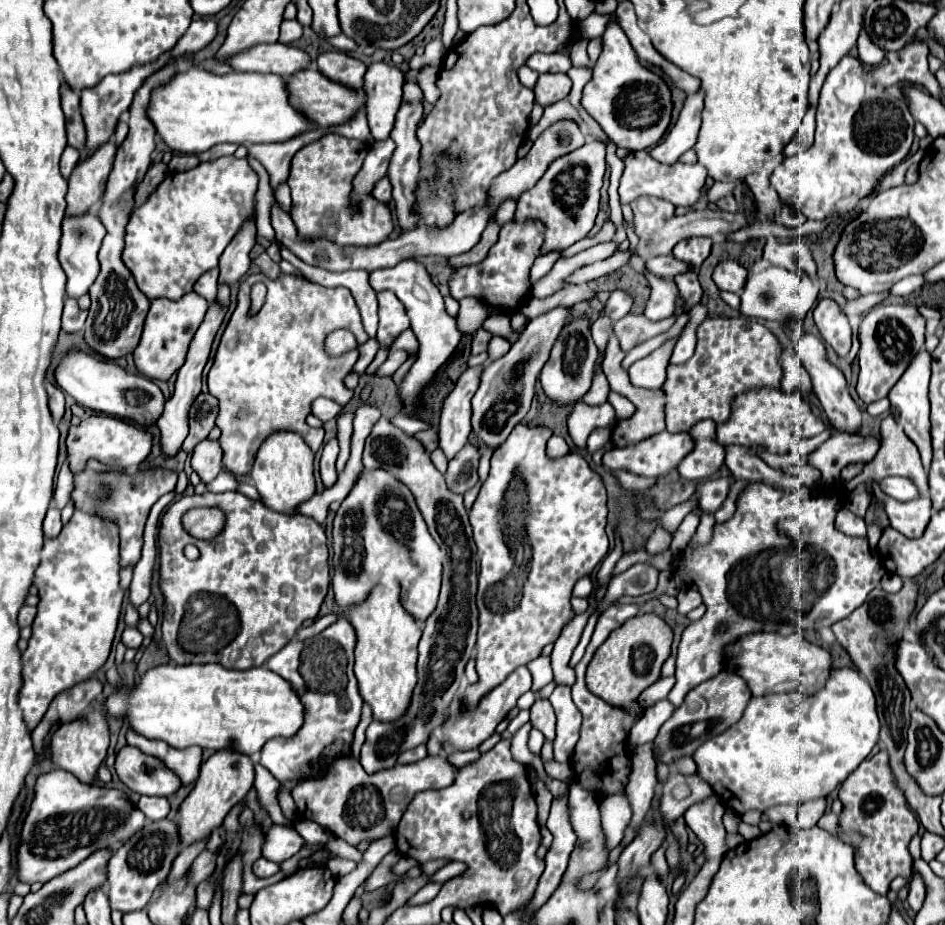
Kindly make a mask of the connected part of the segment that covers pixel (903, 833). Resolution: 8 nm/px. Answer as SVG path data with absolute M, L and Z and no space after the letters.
M885 749L875 753L871 759L865 759L839 789L839 799L843 803L841 813L841 839L855 845L855 867L863 875L865 883L879 895L887 895L889 883L895 877L911 877L913 859L907 851L911 837L919 829L919 821L911 811L903 791L891 775L889 755Z

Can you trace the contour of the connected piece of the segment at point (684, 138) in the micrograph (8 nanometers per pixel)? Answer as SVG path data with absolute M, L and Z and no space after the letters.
M703 91L687 97L677 123L673 125L669 135L649 151L649 155L665 165L675 163L679 155L691 149L693 143L697 141L697 133L701 127L701 111L703 111Z

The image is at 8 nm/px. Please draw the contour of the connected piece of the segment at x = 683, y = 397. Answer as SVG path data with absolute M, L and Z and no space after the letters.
M749 317L705 319L697 327L693 357L683 365L669 365L667 379L659 387L665 395L665 425L671 433L687 432L703 419L725 421L731 399L753 387L779 387L779 341L759 321Z

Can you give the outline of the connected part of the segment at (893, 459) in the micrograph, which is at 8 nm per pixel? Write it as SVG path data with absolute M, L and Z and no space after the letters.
M889 415L881 423L881 449L875 455L873 461L869 461L863 469L863 473L857 477L857 481L867 481L875 479L881 481L889 475L905 477L915 483L919 489L919 495L927 495L927 471L921 465L921 455L911 443L911 439L901 431L893 415Z

